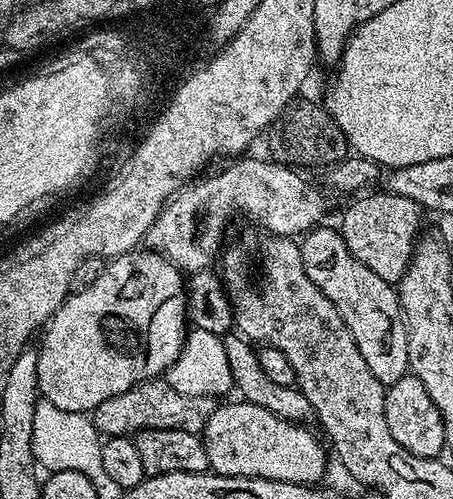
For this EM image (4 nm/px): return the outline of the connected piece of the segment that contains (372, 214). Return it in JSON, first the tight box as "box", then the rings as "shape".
{"box":[338,190,422,285],"shape":[[[383,190],[371,192],[357,195],[353,199],[356,201],[345,210],[344,217],[338,223],[338,231],[350,254],[354,254],[354,258],[358,258],[362,266],[374,270],[374,274],[378,274],[378,278],[382,278],[387,284],[395,285],[412,261],[412,249],[416,247],[422,232],[422,209],[405,196]]]}

